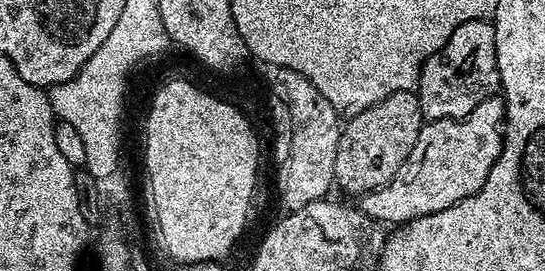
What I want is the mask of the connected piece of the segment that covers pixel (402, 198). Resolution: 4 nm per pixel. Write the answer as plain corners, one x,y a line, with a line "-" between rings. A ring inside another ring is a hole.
498,94
480,102
472,114
459,120
423,123
416,146
412,146
412,154
408,154
401,172
386,187
362,195
362,212
383,225
401,226
421,216
448,210
448,206
476,194
500,154
503,127
504,105

